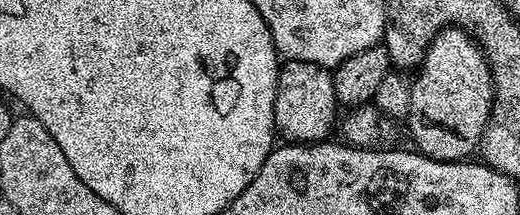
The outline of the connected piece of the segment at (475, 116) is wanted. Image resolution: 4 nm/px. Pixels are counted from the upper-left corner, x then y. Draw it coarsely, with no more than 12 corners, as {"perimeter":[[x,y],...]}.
{"perimeter":[[437,32],[410,84],[414,150],[476,154],[495,86],[478,43]]}

